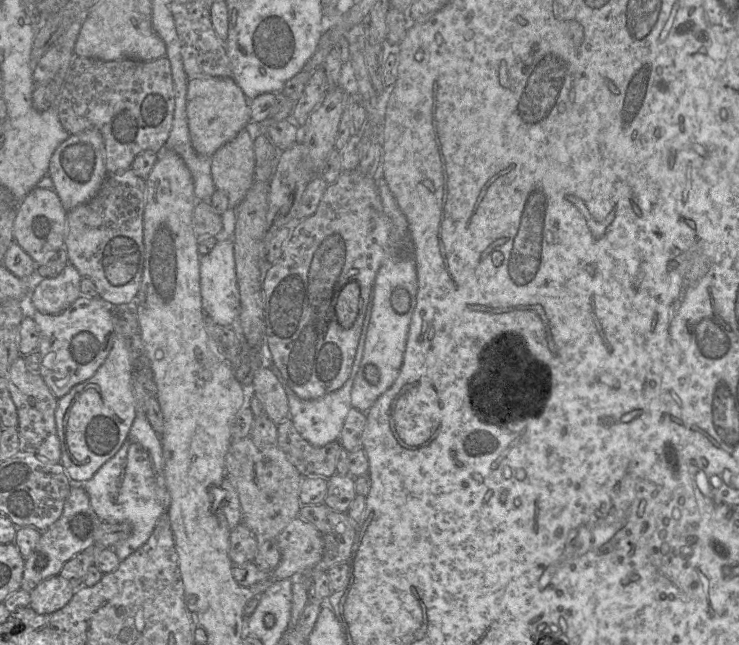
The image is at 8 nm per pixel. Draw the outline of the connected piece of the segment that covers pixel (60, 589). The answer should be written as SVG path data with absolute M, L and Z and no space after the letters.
M60 575L51 576L30 591L29 607L38 614L49 614L64 607L76 590Z

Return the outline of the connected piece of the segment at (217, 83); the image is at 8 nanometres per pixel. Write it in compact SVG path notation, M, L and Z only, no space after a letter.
M197 77L188 80L187 120L190 140L195 151L202 156L212 157L251 122L250 100L233 77Z

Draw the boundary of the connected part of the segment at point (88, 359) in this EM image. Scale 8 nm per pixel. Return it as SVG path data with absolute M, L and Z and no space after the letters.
M81 295L59 314L45 314L34 309L27 313L39 326L40 375L57 399L93 376L107 358L115 341L111 306L115 305L98 296Z

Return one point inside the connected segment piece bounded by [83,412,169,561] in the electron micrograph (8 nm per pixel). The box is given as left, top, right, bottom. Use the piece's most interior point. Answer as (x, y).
(130, 487)

